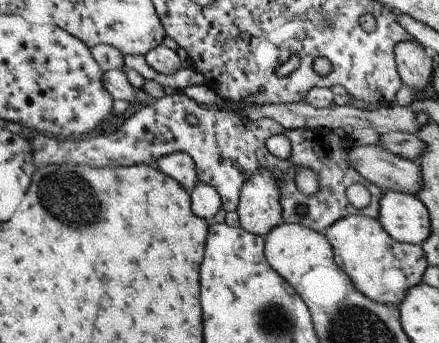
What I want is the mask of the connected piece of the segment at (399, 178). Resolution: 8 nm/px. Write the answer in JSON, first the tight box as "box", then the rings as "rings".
{"box":[346,144,420,195],"rings":[[[374,144],[353,146],[347,150],[346,156],[351,167],[363,179],[378,187],[381,193],[396,191],[416,195],[420,186],[417,163]]]}

